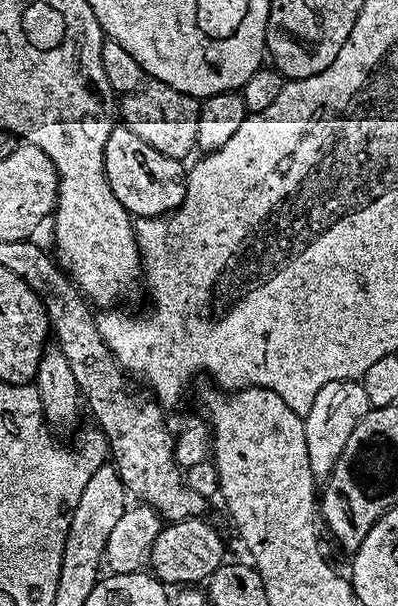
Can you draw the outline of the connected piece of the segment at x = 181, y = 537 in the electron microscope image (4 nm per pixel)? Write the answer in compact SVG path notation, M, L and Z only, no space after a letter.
M209 519L176 520L167 523L150 551L149 571L167 586L198 586L227 559L222 536L209 524Z

